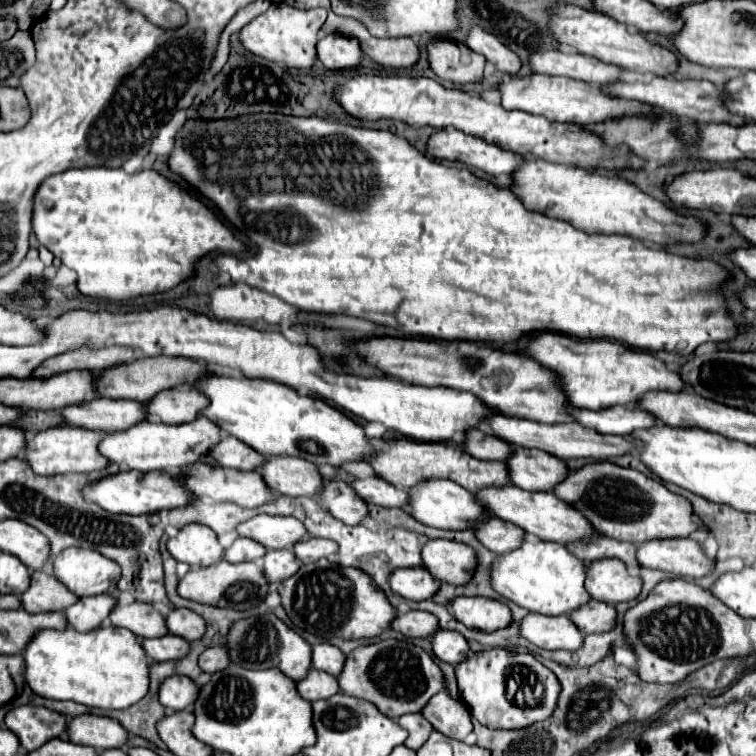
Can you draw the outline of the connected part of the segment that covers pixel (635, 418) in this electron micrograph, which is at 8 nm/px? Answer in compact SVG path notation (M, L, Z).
M615 405L607 409L577 409L569 407L569 415L573 421L581 423L587 429L595 429L603 435L631 435L637 429L649 429L655 425L655 417L645 413L639 407Z

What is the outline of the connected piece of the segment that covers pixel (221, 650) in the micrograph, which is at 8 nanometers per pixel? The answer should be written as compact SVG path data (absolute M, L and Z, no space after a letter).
M211 647L199 655L199 667L205 673L223 671L227 665L229 665L229 657L227 657L225 647Z

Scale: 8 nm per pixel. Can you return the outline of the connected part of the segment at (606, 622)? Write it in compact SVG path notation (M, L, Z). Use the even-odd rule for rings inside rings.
M587 601L587 605L581 605L579 609L569 613L569 619L575 623L575 627L581 633L601 633L609 631L615 625L615 607L601 601Z

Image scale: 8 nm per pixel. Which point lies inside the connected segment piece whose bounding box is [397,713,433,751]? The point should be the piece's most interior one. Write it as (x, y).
(418, 727)

